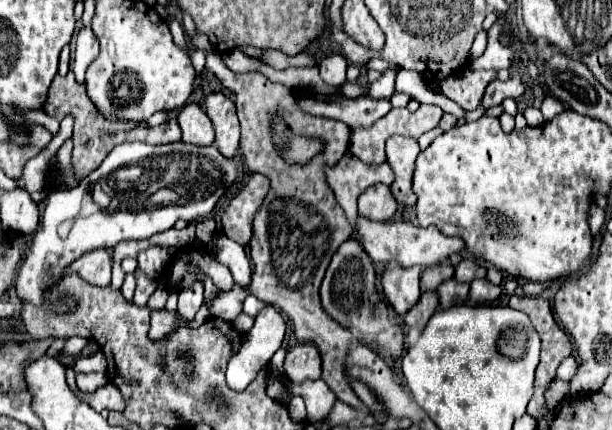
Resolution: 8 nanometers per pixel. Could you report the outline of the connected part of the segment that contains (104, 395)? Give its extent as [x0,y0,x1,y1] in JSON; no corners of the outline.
[66,367,124,413]

